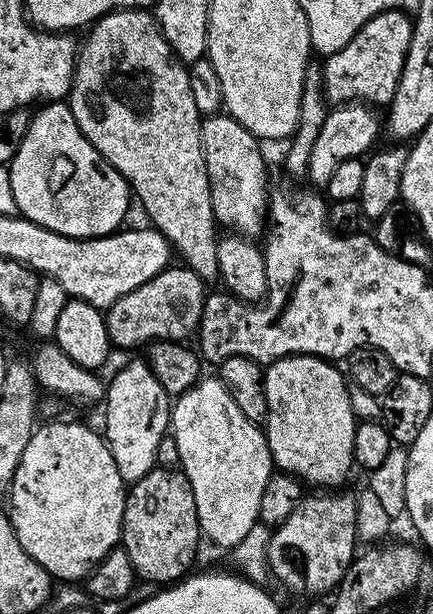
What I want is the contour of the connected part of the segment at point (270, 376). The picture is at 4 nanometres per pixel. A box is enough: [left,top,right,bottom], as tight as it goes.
[264,354,358,488]

